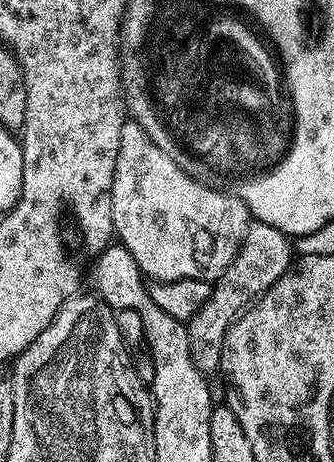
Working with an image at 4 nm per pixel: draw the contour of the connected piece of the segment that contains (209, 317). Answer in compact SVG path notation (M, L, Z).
M250 222L245 240L241 243L239 253L227 270L212 284L210 296L203 305L187 320L191 361L206 377L212 376L221 365L223 357L223 337L234 319L260 299L261 294L291 267L291 239L279 229L266 223Z

